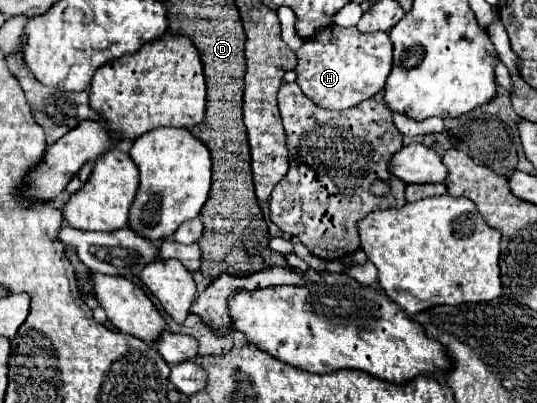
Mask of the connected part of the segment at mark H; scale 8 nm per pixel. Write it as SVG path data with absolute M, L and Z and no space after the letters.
M327 26L319 30L311 40L307 40L295 54L295 82L299 84L303 94L311 98L311 102L325 110L347 110L379 94L385 86L393 62L391 40L387 32L363 34L355 26Z

